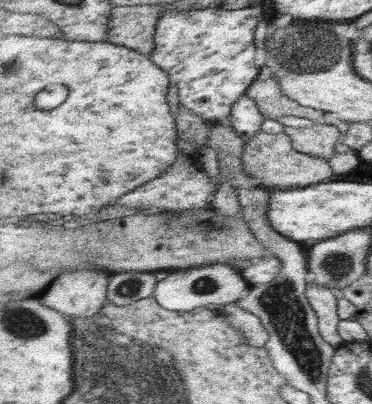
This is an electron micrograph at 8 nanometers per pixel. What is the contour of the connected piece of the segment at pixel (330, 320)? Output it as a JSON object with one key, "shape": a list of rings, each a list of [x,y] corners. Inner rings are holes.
{"shape":[[[309,280],[307,298],[317,311],[320,332],[326,341],[338,349],[345,344],[345,339],[338,331],[339,323],[343,320],[339,314],[340,295],[331,288],[322,287]]]}

